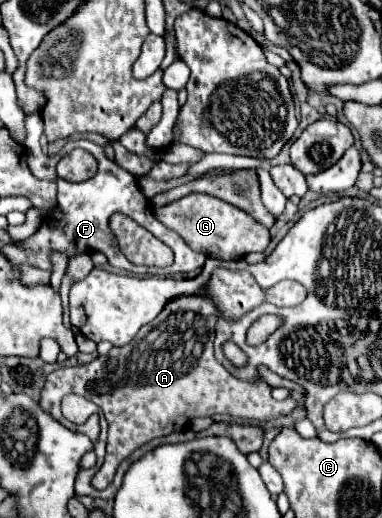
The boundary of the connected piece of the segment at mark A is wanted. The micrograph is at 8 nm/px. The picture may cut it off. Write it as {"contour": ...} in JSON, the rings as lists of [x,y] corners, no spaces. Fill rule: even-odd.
{"contour":[[[216,268],[204,284],[202,294],[172,298],[150,324],[140,328],[130,344],[112,348],[106,356],[98,356],[90,364],[60,368],[48,374],[40,406],[62,424],[68,422],[60,414],[60,398],[66,394],[80,394],[102,408],[108,420],[108,446],[104,464],[92,478],[96,490],[104,490],[112,482],[118,464],[138,446],[184,426],[188,428],[192,414],[194,418],[228,414],[260,422],[282,418],[294,410],[294,398],[272,402],[272,388],[266,382],[242,382],[228,374],[214,358],[214,330],[218,318],[236,322],[236,318],[248,314],[248,310],[264,300],[276,306],[296,306],[304,298],[306,288],[298,282],[286,280],[262,290],[254,278],[246,278],[246,272]]]}

